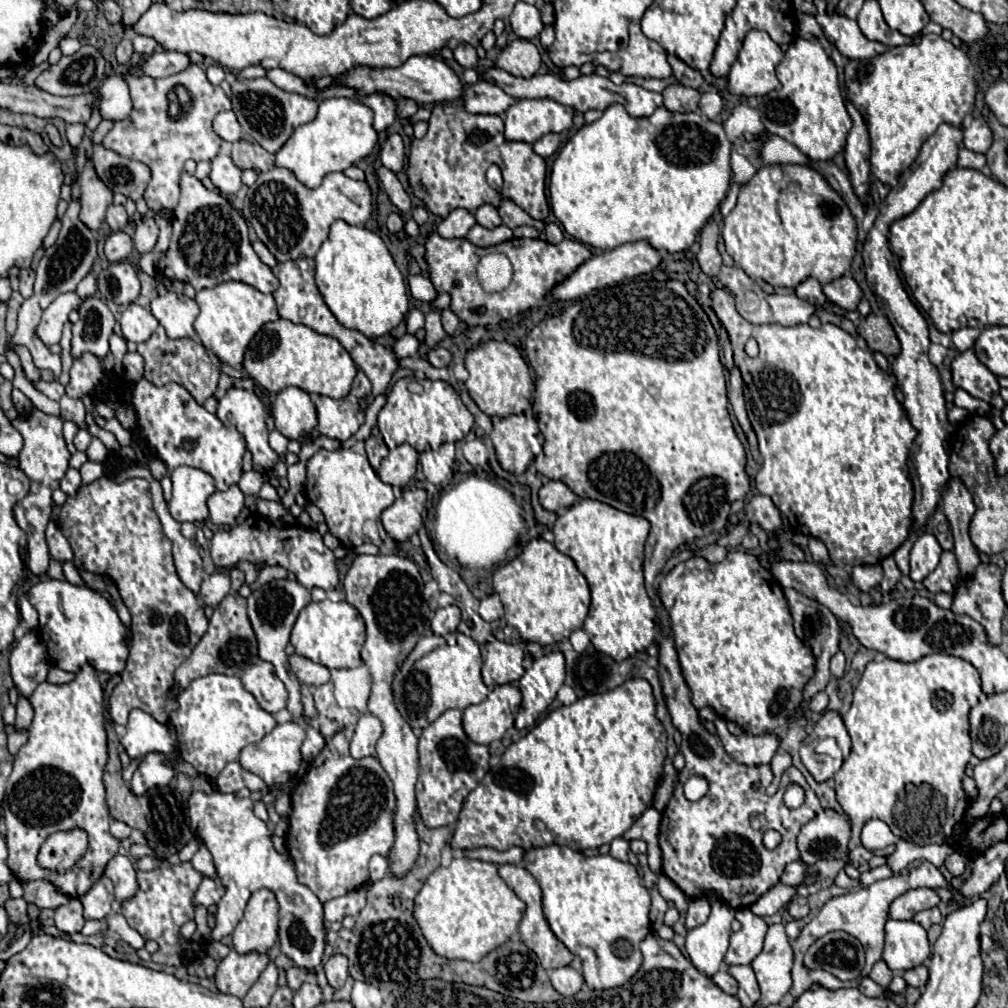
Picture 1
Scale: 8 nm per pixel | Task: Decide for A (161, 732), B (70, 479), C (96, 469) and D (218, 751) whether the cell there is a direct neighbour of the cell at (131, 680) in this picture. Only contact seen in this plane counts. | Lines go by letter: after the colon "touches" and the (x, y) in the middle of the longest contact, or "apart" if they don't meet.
A: touches (145, 712)
B: touches (75, 491)
C: touches (94, 480)
D: touches (172, 710)

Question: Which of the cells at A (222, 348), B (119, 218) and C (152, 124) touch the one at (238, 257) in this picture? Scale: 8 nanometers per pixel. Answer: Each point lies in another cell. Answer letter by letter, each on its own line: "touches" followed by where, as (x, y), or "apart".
A: touches (237, 280)
B: apart
C: touches (180, 190)

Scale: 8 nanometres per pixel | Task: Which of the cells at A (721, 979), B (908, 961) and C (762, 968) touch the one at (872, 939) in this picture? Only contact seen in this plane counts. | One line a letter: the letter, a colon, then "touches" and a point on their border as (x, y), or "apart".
A: apart
B: touches (884, 938)
C: touches (792, 968)

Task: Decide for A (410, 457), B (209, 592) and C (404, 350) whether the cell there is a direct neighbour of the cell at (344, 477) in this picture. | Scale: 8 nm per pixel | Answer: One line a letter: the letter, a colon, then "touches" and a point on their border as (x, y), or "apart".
A: touches (385, 482)
B: apart
C: apart

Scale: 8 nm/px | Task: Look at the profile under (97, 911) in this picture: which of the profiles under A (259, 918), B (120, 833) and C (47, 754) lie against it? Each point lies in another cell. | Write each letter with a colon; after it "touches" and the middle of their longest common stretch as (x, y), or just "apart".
A: apart
B: apart
C: touches (92, 886)

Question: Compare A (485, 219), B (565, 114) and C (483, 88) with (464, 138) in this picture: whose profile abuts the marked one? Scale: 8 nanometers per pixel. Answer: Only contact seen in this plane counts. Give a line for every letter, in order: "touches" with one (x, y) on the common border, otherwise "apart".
A: touches (485, 204)
B: touches (504, 128)
C: touches (479, 113)

